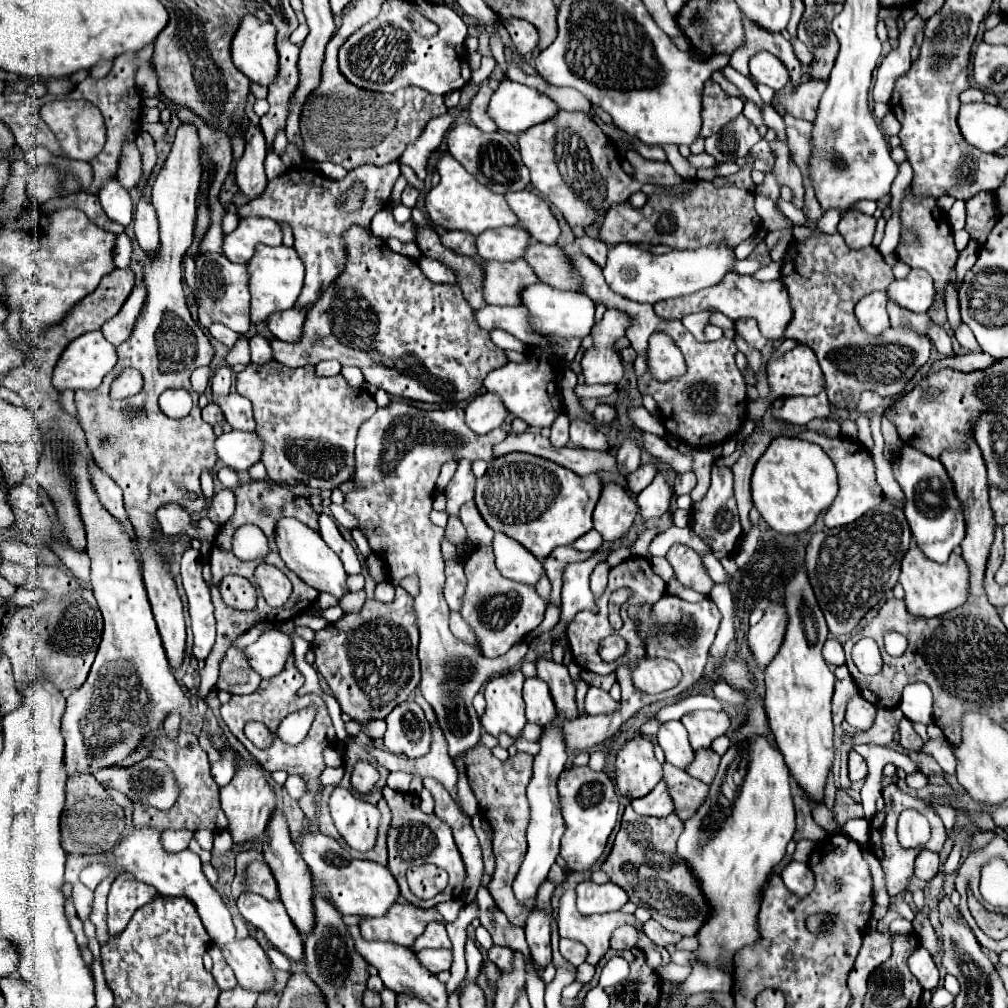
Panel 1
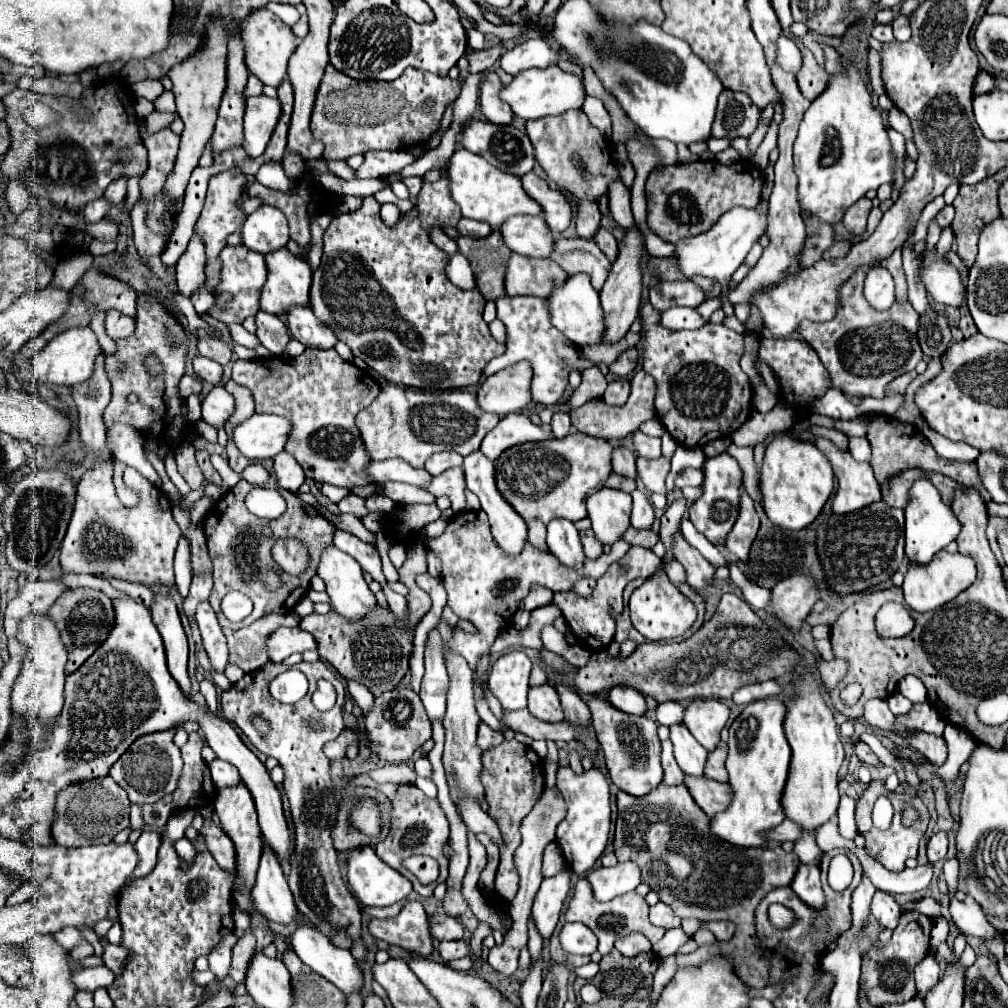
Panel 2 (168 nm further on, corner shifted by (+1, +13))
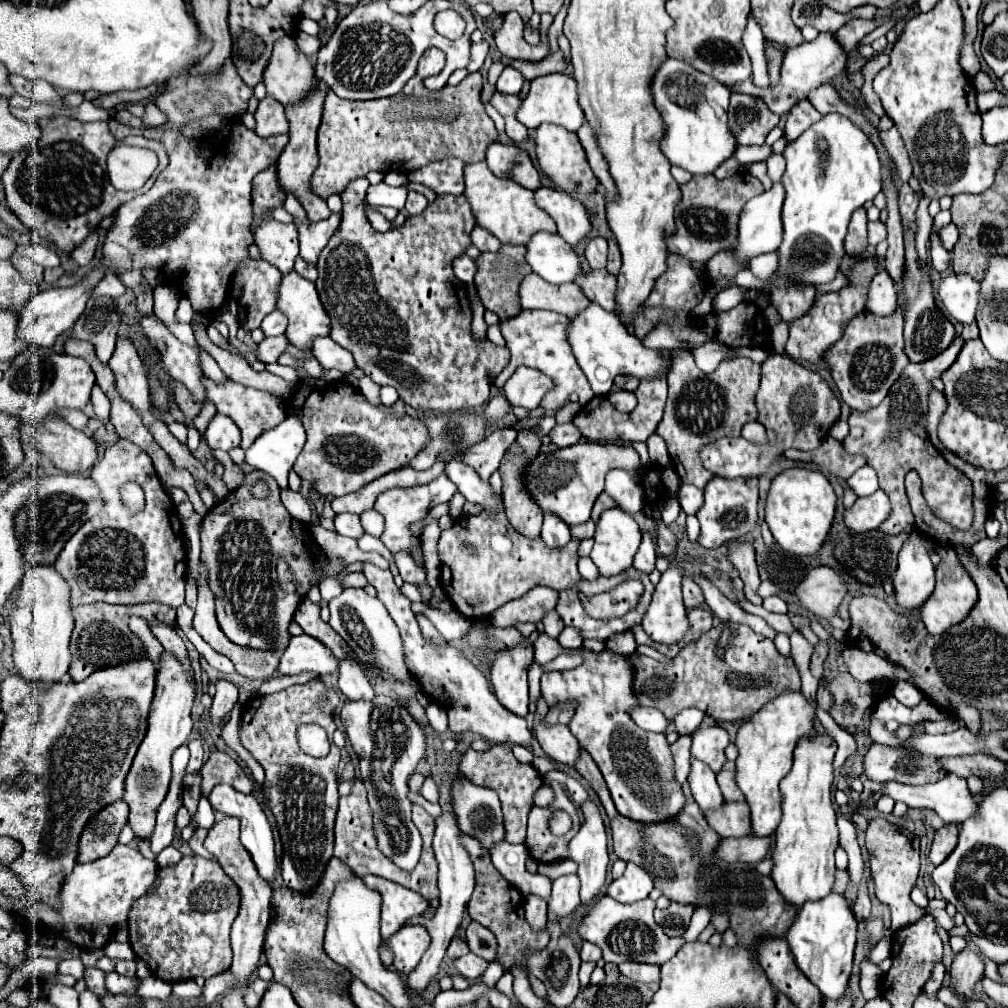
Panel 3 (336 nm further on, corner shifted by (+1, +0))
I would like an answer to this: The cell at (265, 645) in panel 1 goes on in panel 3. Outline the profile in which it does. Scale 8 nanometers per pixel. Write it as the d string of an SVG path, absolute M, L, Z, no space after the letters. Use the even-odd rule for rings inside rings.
M310 635L290 637L290 643L280 659L278 673L294 675L302 671L314 671L318 675L330 675L338 669L338 661L322 643Z

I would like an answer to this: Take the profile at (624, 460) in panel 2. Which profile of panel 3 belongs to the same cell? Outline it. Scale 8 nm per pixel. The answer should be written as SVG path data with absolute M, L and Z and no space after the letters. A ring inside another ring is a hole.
M612 469L606 475L606 493L616 499L618 507L636 513L644 509L644 489L626 469Z

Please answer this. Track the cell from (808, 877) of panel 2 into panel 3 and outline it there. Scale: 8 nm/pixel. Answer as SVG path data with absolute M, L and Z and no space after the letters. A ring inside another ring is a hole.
M834 893L816 901L806 901L804 907L798 909L794 923L786 933L786 943L794 955L796 967L830 999L844 995L852 969L856 933L858 923L850 911L848 901Z

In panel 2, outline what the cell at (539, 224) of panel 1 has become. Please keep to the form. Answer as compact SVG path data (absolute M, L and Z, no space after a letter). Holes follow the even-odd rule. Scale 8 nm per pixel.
M534 172L522 176L522 186L528 190L528 196L538 200L542 206L542 216L546 218L550 230L554 234L562 234L572 220L572 206L568 198L560 190L548 186L548 182L538 178Z

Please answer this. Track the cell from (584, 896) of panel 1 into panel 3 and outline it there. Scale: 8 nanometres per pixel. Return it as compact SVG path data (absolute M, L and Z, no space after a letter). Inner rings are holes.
M628 863L624 875L620 879L612 881L606 895L616 899L618 903L634 903L634 901L646 899L650 891L652 891L650 875L642 867Z

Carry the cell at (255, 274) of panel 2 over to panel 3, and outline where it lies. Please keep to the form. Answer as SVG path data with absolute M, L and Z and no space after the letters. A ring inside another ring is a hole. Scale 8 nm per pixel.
M244 259L234 271L234 285L242 291L240 305L240 327L252 331L260 327L262 319L274 311L278 285L282 273L262 259Z

